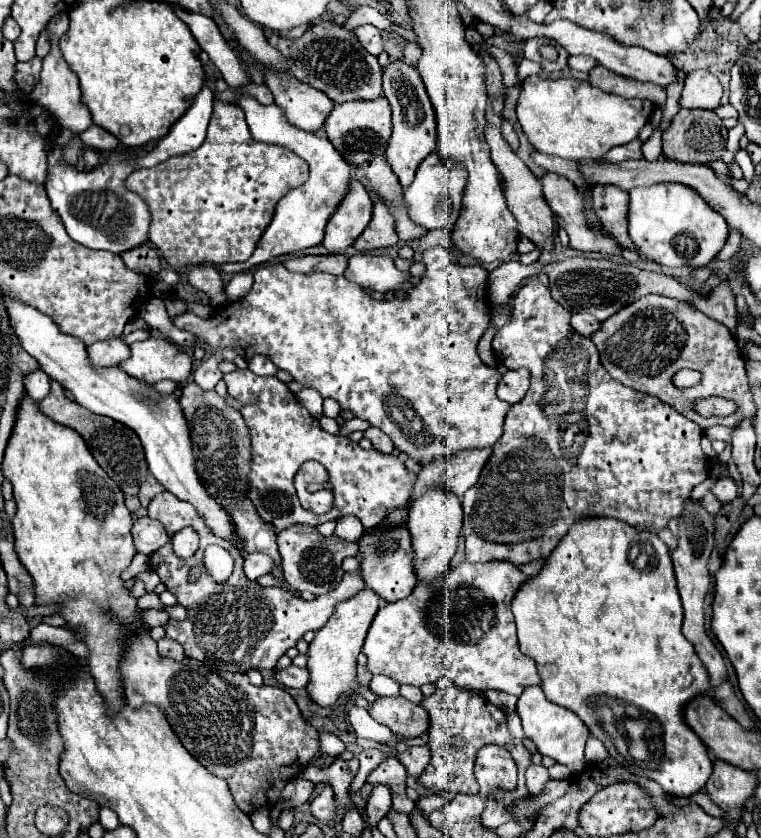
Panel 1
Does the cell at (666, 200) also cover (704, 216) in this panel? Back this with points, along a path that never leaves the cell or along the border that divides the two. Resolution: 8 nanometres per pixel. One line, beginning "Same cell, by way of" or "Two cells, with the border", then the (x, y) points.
Same cell, by way of (685, 206)

